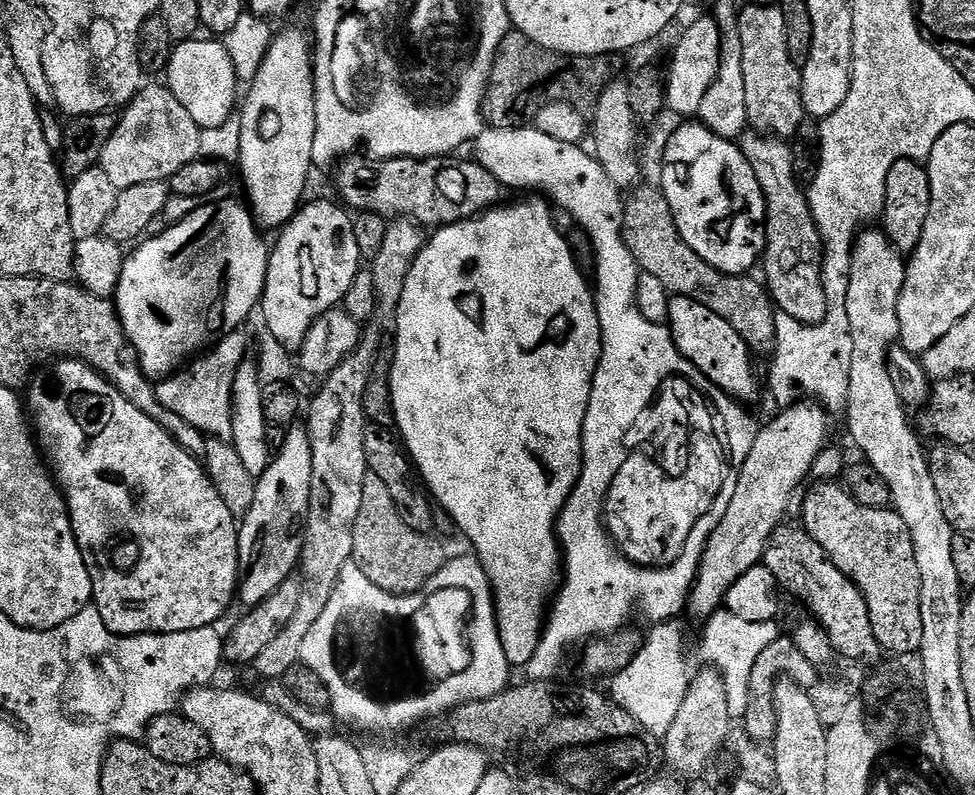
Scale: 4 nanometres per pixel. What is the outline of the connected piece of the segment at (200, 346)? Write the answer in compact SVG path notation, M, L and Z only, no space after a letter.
M227 198L219 203L204 202L184 220L173 223L162 234L147 237L131 249L133 252L125 259L116 287L114 303L124 333L138 357L139 371L149 380L159 382L172 375L217 340L237 331L255 308L257 311L266 286L270 255L270 244L260 240L260 235L262 232L251 207Z

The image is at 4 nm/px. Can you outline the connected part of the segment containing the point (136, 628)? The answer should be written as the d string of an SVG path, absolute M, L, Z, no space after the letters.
M60 358L41 367L31 377L26 391L28 391L26 408L30 413L35 435L38 437L39 447L54 473L54 479L60 491L64 493L64 500L68 503L68 517L72 523L74 538L78 542L78 550L82 550L86 570L92 579L92 604L98 610L98 614L102 614L104 625L115 636L147 636L162 632L185 632L219 625L219 620L227 614L232 600L234 604L238 596L240 530L238 518L230 514L226 502L222 502L222 494L218 494L203 463L187 453L166 429L154 422L153 418L146 418L146 414L142 414L138 406L130 406L127 396L122 395L105 376L101 376L91 366L80 360Z

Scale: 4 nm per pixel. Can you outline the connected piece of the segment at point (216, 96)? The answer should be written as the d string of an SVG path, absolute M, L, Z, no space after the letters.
M193 38L177 43L166 69L166 86L186 106L190 118L200 129L222 126L237 111L236 86L238 79L234 62L225 45L216 38Z

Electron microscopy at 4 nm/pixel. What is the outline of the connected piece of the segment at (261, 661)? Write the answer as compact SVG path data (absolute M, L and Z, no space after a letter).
M365 331L360 345L329 376L323 377L320 393L312 400L312 405L307 405L308 424L306 431L310 438L310 450L312 451L312 477L310 478L310 506L304 534L304 545L300 551L298 575L302 582L302 595L298 601L298 607L294 618L286 622L286 630L277 634L266 645L266 650L258 654L258 658L250 666L251 671L256 671L264 682L283 681L290 666L301 663L302 642L306 642L306 634L314 627L314 622L322 618L326 605L330 603L330 597L334 595L334 586L338 586L338 578L342 578L342 570L347 564L353 563L352 551L354 550L354 522L358 522L358 509L362 506L362 482L366 482L368 463L366 462L366 446L364 445L364 430L366 417L364 414L364 395L366 394L366 382L370 382L370 374L376 365L376 357L381 355L380 336L376 332Z

